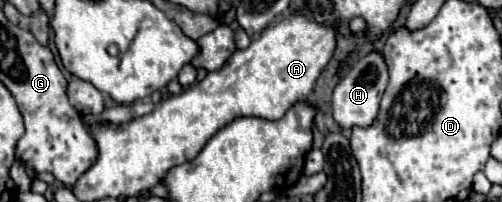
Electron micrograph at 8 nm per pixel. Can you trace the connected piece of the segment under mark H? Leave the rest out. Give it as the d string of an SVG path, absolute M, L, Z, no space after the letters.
M373 51L361 61L357 61L333 91L333 119L337 121L337 125L343 129L369 127L377 117L379 101L385 87L387 87L387 65L383 57Z

